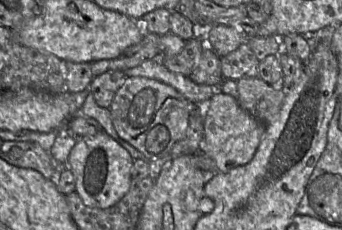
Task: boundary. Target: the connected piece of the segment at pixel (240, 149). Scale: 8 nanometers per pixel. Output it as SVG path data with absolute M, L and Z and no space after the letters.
M216 89L204 119L202 147L215 162L215 172L224 173L249 163L264 136L267 125L244 110L237 99Z

